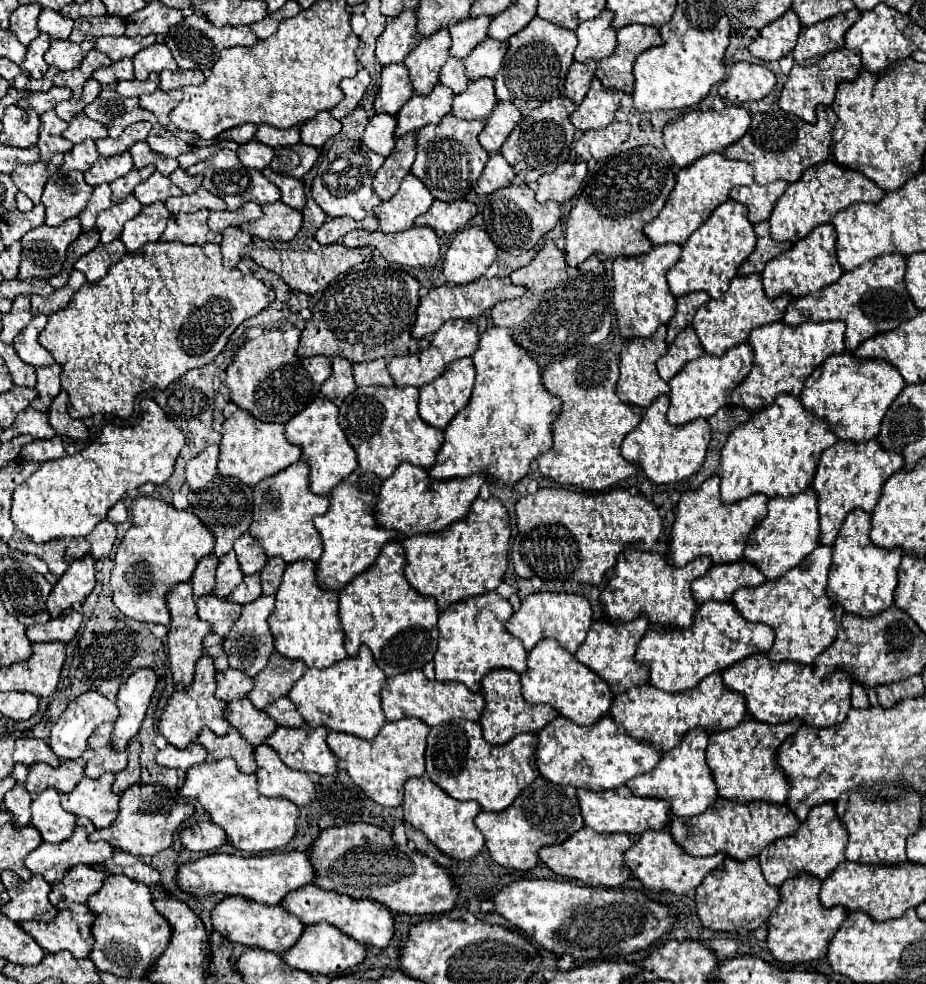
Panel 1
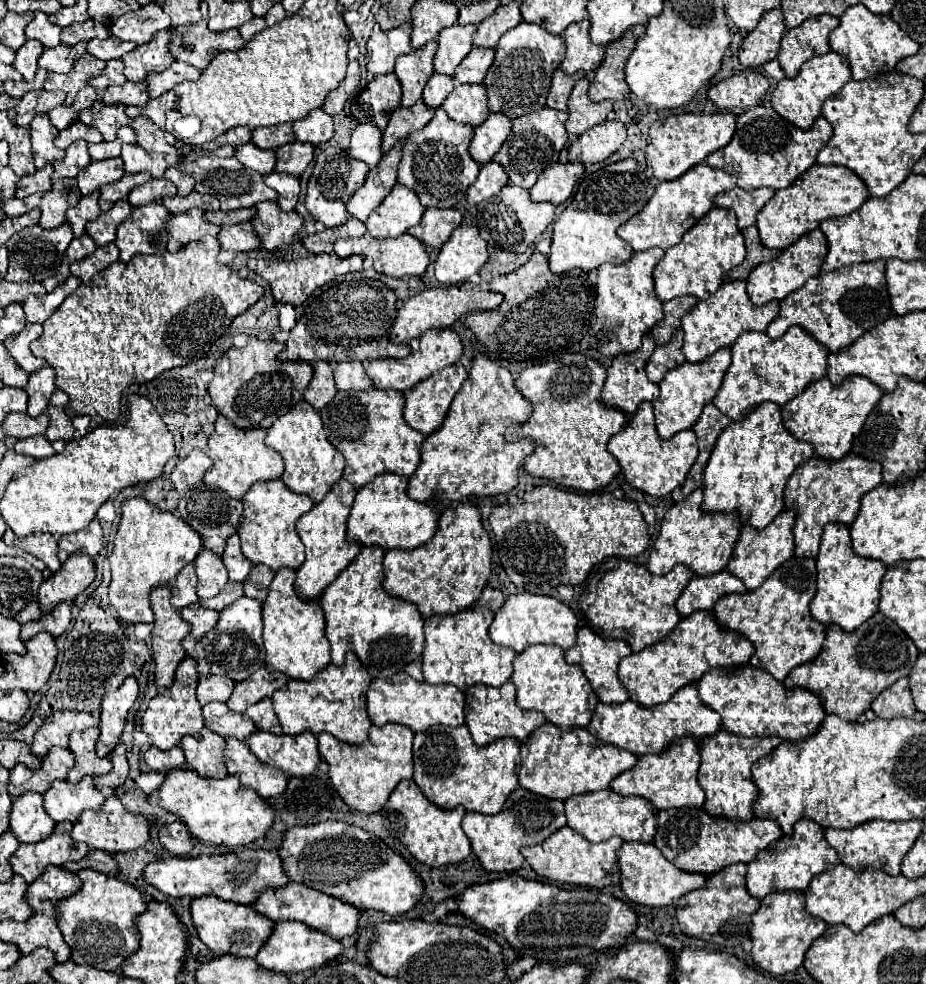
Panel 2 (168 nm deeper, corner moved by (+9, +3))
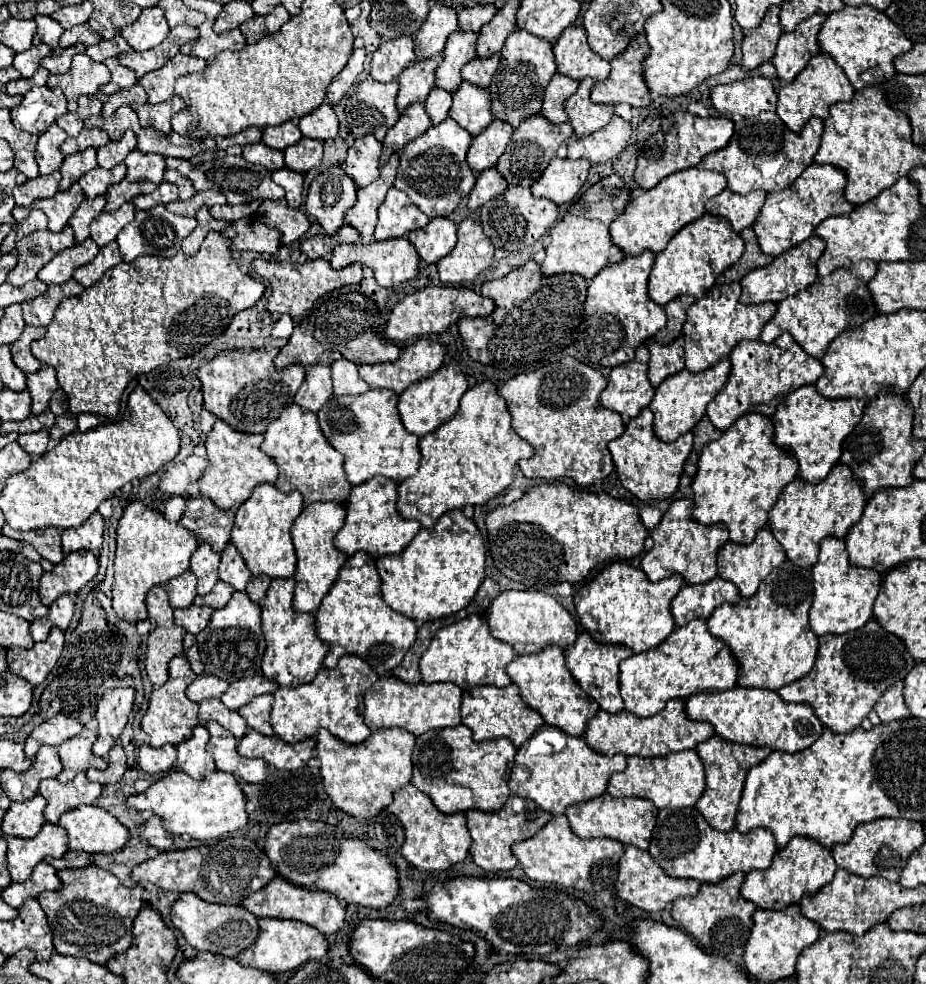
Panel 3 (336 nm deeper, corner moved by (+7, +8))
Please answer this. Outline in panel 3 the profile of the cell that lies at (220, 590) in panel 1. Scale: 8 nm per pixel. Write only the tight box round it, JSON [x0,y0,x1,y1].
[191,541,219,595]

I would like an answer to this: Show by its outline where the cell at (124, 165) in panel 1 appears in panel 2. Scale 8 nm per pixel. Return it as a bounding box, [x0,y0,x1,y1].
[77,158,123,194]

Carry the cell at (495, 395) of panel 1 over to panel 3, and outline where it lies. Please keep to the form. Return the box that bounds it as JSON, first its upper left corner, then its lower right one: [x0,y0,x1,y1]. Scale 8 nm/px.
[397,381,533,529]

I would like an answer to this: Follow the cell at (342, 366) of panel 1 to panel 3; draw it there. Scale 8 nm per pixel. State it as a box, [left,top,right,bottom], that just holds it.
[295,365,333,413]

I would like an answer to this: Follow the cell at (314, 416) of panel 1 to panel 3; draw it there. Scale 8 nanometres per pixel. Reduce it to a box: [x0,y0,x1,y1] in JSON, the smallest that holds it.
[261,405,351,505]

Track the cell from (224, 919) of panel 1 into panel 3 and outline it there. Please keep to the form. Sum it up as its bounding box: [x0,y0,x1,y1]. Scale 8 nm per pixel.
[171,893,259,957]

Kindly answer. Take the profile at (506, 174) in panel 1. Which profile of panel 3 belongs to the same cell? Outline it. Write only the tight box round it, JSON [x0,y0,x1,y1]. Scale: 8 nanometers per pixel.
[469,169,507,209]

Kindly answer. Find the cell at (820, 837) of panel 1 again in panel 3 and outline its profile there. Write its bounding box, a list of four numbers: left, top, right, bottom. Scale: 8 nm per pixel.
[741,837,837,911]

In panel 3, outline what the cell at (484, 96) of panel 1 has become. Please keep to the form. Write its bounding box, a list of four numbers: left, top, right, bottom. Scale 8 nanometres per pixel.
[449,83,493,137]

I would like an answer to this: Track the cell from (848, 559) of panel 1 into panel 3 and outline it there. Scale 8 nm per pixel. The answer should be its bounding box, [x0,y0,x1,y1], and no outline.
[809,539,881,637]

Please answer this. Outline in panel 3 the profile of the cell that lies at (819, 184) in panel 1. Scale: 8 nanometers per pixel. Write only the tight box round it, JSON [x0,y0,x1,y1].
[753,163,853,257]

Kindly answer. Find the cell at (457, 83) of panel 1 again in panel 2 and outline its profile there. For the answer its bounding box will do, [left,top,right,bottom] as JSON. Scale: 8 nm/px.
[423,72,455,108]

